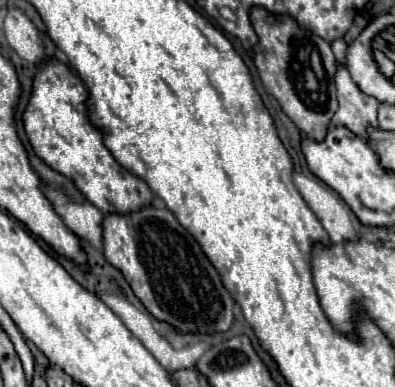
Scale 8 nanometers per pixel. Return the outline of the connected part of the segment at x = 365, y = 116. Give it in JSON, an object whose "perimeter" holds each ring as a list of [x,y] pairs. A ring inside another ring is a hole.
{"perimeter":[[[338,65],[336,73],[336,87],[338,87],[338,101],[340,109],[332,117],[332,125],[340,127],[344,125],[350,129],[356,137],[362,137],[364,141],[370,139],[368,129],[378,129],[376,123],[376,109],[378,101],[374,97],[364,95],[358,85],[350,79],[350,73],[346,67]]]}

